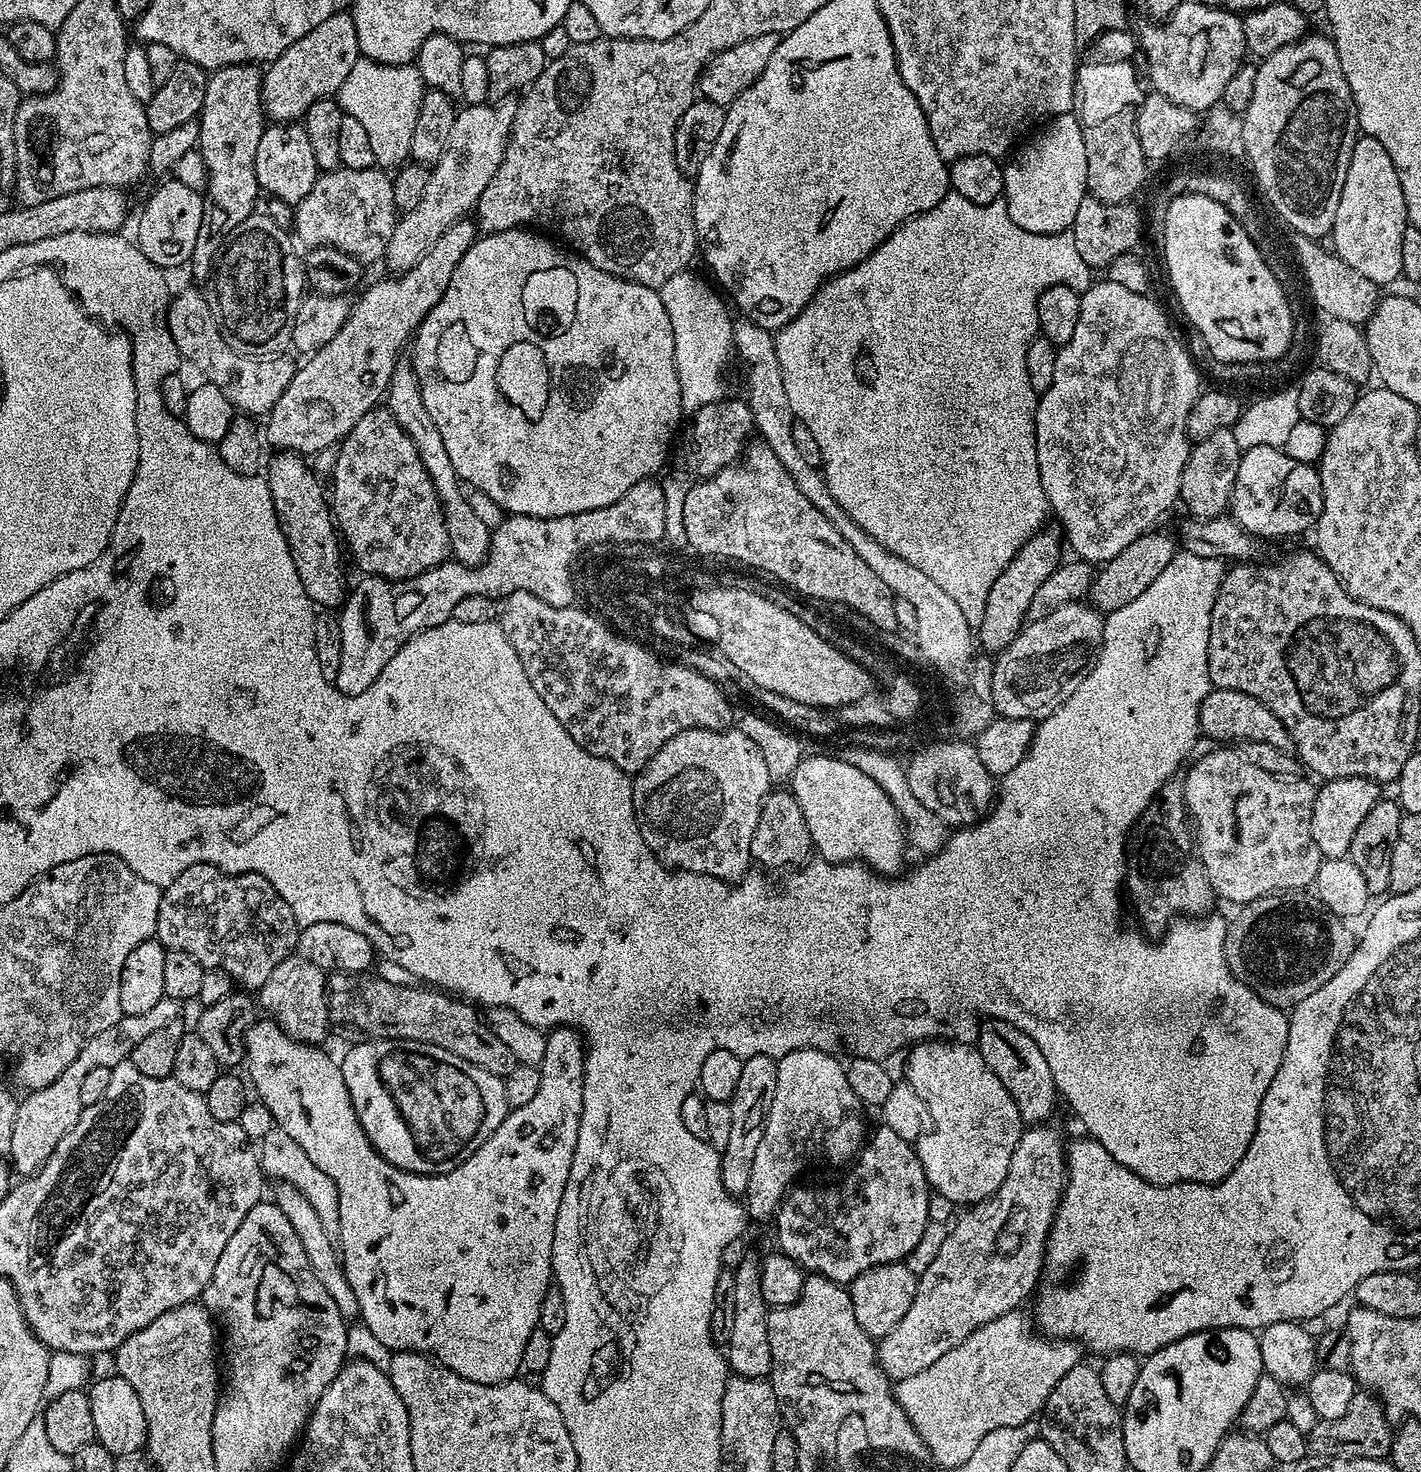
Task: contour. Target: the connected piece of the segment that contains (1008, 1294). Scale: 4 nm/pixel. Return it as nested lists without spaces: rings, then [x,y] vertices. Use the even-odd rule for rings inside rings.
[[[1028,1126],[1021,1131],[1002,1186],[998,1186],[992,1196],[959,1213],[958,1219],[948,1228],[946,1242],[942,1242],[938,1258],[934,1258],[934,1262],[930,1262],[930,1266],[926,1266],[924,1273],[918,1277],[910,1310],[906,1310],[902,1322],[898,1322],[890,1334],[879,1337],[876,1360],[889,1380],[895,1382],[910,1378],[926,1370],[933,1362],[938,1362],[942,1354],[954,1350],[954,1346],[970,1338],[978,1326],[986,1326],[986,1322],[994,1322],[994,1318],[1002,1318],[1002,1314],[1017,1311],[1023,1305],[1020,1303],[1037,1291],[1040,1272],[1042,1276],[1045,1271],[1044,1245],[1048,1243],[1050,1226],[1056,1217],[1060,1197],[1064,1194],[1066,1179],[1066,1140],[1048,1127]]]

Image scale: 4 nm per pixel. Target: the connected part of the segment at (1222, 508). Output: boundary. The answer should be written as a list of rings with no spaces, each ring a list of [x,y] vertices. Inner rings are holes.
[[[1232,428],[1214,430],[1210,438],[1193,443],[1188,453],[1188,461],[1180,479],[1181,505],[1188,507],[1187,515],[1197,520],[1209,520],[1225,515],[1232,503],[1234,478],[1238,478],[1238,466],[1242,450],[1234,438]]]

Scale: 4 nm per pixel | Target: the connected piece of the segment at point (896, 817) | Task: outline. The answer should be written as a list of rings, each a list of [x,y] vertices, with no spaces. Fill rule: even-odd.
[[[805,755],[794,770],[790,791],[806,814],[812,847],[819,859],[832,864],[863,862],[884,878],[895,877],[905,867],[904,821],[894,802],[870,774],[862,774],[848,759]]]

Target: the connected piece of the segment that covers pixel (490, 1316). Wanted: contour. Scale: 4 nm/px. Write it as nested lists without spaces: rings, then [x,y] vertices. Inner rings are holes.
[[[260,1018],[251,1024],[244,1039],[246,1053],[247,1079],[251,1087],[256,1087],[260,1095],[259,1103],[267,1109],[267,1115],[274,1121],[275,1127],[282,1129],[302,1150],[318,1170],[330,1174],[334,1186],[338,1186],[338,1230],[340,1239],[340,1260],[344,1263],[344,1280],[356,1299],[356,1308],[368,1327],[368,1332],[381,1344],[392,1352],[422,1352],[443,1364],[445,1368],[454,1370],[462,1378],[470,1382],[482,1382],[483,1384],[502,1384],[506,1380],[513,1379],[522,1368],[522,1350],[526,1350],[526,1341],[530,1334],[540,1323],[540,1311],[542,1310],[542,1298],[546,1298],[546,1290],[553,1283],[552,1275],[552,1247],[554,1246],[554,1222],[558,1218],[558,1206],[562,1202],[562,1190],[566,1190],[566,1178],[570,1178],[570,1162],[574,1162],[574,1146],[578,1146],[578,1126],[582,1118],[582,1086],[584,1085],[584,1053],[585,1041],[581,1033],[575,1028],[557,1026],[547,1033],[546,1054],[538,1065],[540,1081],[538,1091],[534,1093],[534,1099],[526,1102],[526,1106],[518,1106],[511,1109],[508,1115],[454,1170],[450,1170],[444,1176],[420,1176],[416,1172],[403,1172],[398,1166],[386,1162],[376,1153],[376,1147],[366,1138],[362,1126],[358,1122],[358,1114],[350,1102],[350,1090],[346,1090],[346,1082],[342,1078],[342,1070],[339,1063],[331,1060],[323,1051],[323,1047],[315,1044],[303,1044],[301,1040],[286,1035],[282,1029],[271,1019]]]

